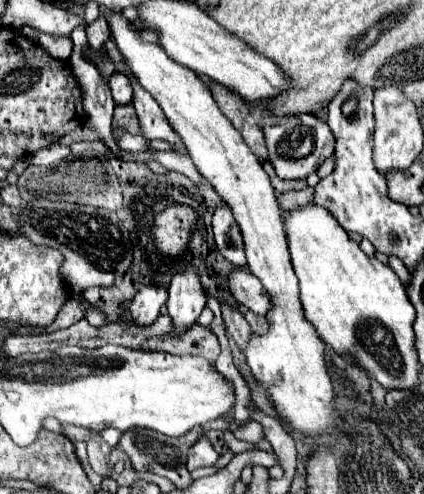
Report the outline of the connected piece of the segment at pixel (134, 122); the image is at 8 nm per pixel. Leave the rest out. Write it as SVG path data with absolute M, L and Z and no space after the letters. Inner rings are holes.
M116 106L112 124L114 124L118 130L130 132L130 134L140 134L140 132L138 132L138 118L136 118L136 112L134 112L132 106Z

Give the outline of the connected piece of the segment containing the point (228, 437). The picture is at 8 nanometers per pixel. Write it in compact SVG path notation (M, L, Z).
M228 429L224 431L224 439L227 447L235 454L244 452L254 447L254 445L250 443L236 439L232 432Z

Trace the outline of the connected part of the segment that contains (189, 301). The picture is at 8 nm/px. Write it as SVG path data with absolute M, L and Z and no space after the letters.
M184 266L176 272L168 286L168 314L176 324L176 332L184 332L206 306L206 292L200 282L196 266Z

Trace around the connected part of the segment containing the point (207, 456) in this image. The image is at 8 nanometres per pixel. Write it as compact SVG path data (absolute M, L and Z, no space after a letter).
M200 438L196 444L192 444L190 452L188 452L188 460L186 460L186 468L192 472L196 468L202 468L202 466L208 466L208 464L214 464L218 460L218 454L216 450L212 448L210 440L208 438Z

